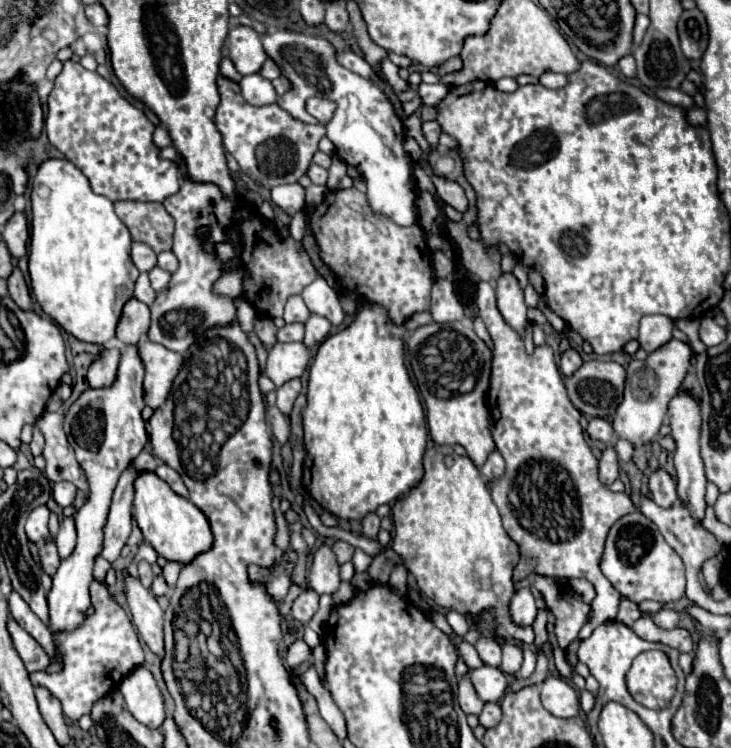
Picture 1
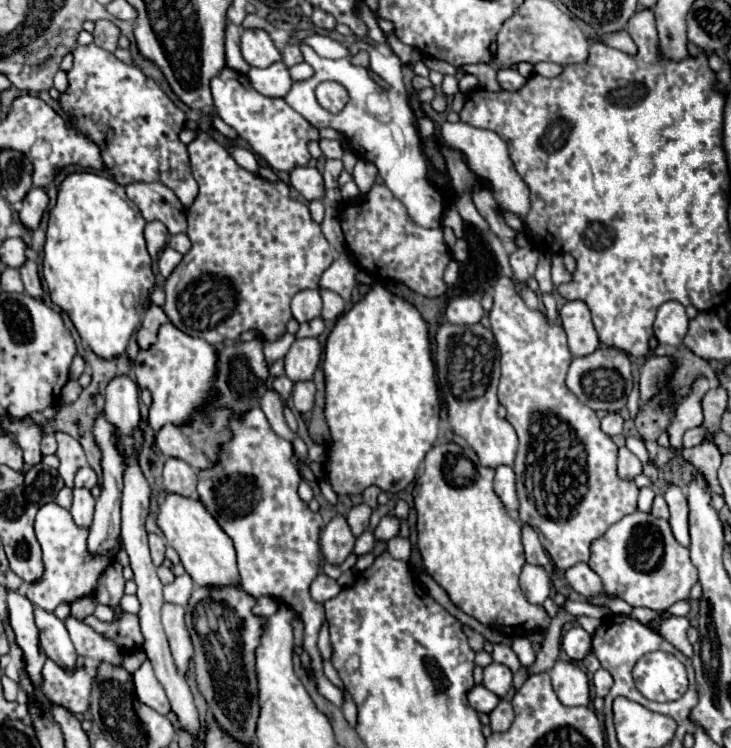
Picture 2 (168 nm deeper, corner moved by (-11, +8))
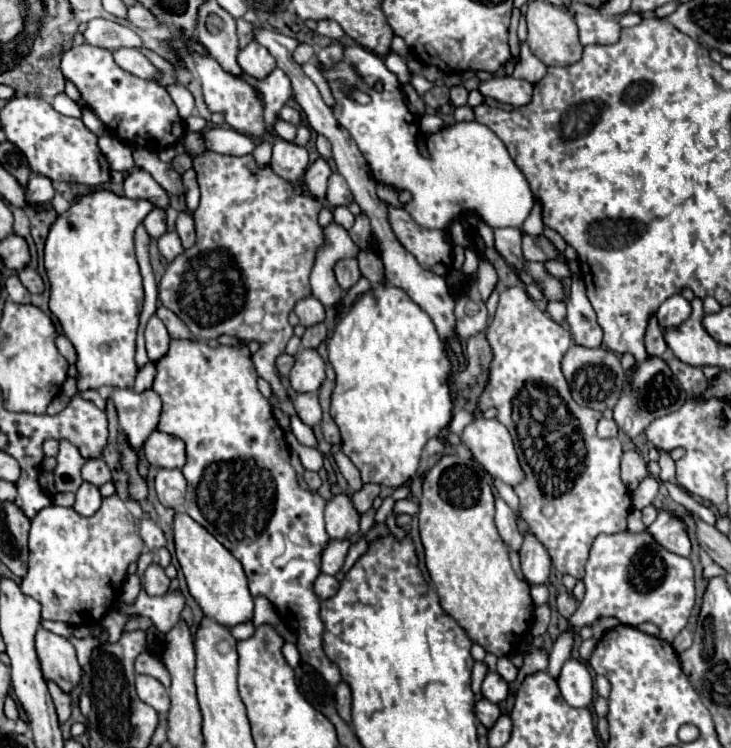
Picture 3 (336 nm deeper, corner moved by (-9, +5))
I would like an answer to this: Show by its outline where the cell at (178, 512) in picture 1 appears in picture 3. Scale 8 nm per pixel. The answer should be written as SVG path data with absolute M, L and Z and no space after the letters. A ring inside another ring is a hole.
M186 513L174 515L172 531L174 531L176 557L186 577L190 595L202 607L204 615L228 627L250 621L254 615L254 601L252 595L248 593L248 581L238 559L222 543L218 543L214 535L210 535L200 523L196 523Z

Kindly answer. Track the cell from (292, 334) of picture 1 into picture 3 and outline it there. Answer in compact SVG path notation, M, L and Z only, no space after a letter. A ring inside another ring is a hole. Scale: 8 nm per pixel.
M316 323L316 325L308 327L306 333L302 335L302 347L316 349L324 339L326 339L326 327L324 327L324 323Z

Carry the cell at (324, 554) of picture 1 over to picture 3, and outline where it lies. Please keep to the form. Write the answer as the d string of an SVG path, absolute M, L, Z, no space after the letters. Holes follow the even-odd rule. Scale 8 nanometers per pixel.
M336 495L326 505L326 533L332 541L344 541L358 531L360 515L348 495Z

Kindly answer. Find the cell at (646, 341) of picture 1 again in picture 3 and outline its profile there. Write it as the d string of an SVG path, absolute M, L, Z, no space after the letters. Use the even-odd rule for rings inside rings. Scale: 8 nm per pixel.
M672 295L668 297L660 309L656 311L656 319L660 323L660 329L666 331L666 329L674 329L678 327L680 323L684 323L688 317L690 317L690 303L682 297L682 295Z

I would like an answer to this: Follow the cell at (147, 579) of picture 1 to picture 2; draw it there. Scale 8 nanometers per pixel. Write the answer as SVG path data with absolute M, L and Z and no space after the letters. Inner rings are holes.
M148 534L148 540L150 540L150 552L152 552L152 562L154 566L160 566L162 560L164 560L164 550L166 550L166 540L158 534Z

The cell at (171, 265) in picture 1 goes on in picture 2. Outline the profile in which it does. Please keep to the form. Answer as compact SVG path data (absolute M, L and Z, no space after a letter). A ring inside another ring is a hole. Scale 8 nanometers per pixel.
M186 232L170 236L170 248L176 248L180 254L186 254L186 252L190 250L190 244L192 244L192 242L190 242L190 238L188 238Z

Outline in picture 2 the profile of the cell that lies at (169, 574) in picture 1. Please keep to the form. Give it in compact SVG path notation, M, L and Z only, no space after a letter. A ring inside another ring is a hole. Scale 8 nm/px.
M188 574L178 576L172 584L164 586L164 602L186 606L190 600L190 594L192 594L192 586L194 586L194 582Z

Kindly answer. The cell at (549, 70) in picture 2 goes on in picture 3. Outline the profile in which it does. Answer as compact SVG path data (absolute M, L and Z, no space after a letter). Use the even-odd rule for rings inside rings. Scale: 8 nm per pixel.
M520 43L520 61L512 73L512 77L516 79L524 79L524 81L530 81L530 83L538 83L544 75L546 75L548 67L530 53L528 45L526 43Z

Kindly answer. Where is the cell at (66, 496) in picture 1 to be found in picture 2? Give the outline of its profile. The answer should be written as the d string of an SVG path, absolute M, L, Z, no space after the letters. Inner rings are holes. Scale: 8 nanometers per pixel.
M90 466L80 468L80 472L76 474L76 486L84 486L84 488L94 488L98 484L98 476Z

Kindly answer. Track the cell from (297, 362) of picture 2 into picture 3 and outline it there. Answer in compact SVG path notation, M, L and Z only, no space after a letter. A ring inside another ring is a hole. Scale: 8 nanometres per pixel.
M300 349L294 355L294 367L290 371L290 385L294 391L318 391L324 377L324 361L316 349Z

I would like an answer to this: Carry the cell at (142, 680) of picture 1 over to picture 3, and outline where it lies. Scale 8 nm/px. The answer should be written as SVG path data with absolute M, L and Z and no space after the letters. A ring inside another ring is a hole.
M138 675L136 677L136 691L138 691L138 697L144 703L148 703L150 707L154 707L158 713L166 713L170 709L168 693L158 679L154 679L150 675Z

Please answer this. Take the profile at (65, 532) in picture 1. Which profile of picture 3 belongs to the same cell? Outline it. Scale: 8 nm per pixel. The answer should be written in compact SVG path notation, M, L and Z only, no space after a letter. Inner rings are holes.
M82 483L80 489L76 491L76 503L74 503L74 511L82 517L90 517L100 509L102 497L98 487L94 487L92 483Z

